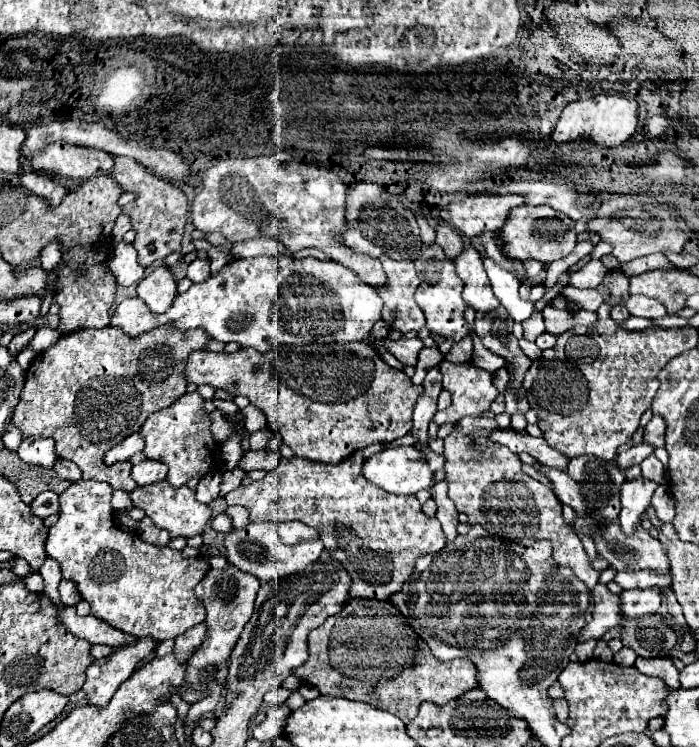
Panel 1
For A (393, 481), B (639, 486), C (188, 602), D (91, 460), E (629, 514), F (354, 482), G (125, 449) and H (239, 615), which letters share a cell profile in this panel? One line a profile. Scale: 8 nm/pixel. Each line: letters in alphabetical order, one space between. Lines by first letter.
A
B E
C
D
F
G
H

